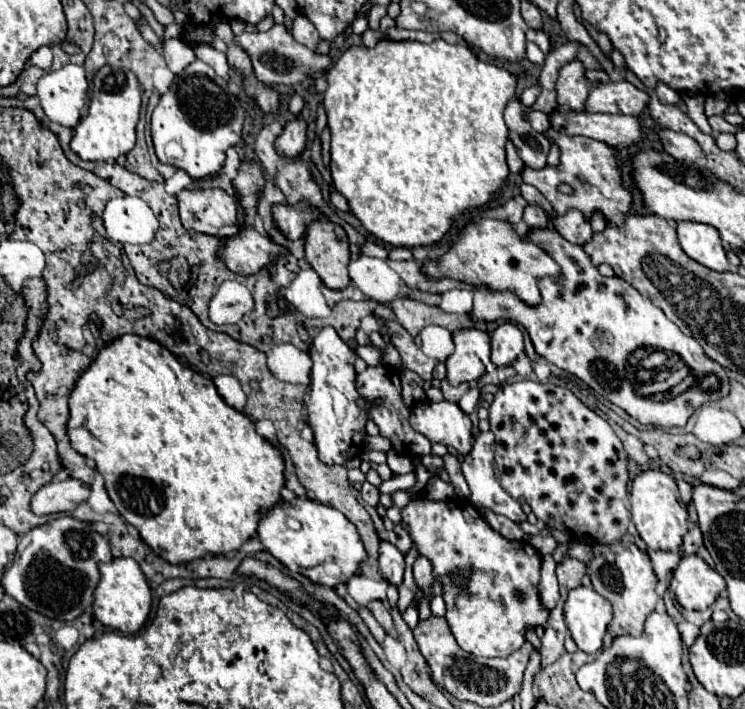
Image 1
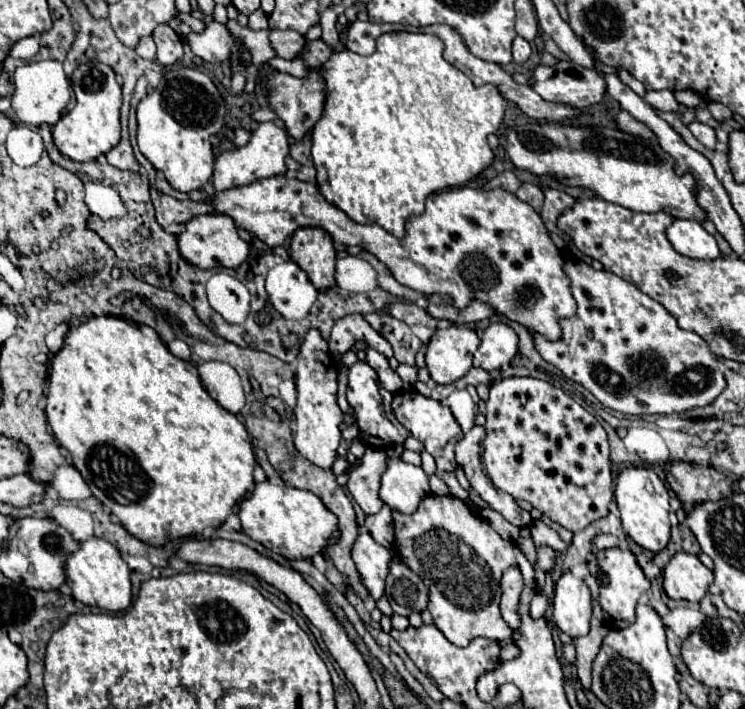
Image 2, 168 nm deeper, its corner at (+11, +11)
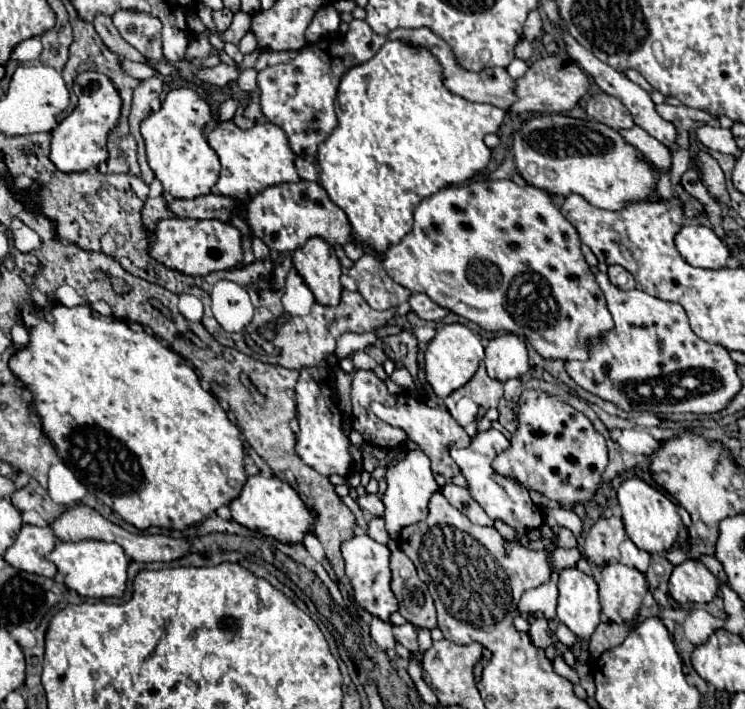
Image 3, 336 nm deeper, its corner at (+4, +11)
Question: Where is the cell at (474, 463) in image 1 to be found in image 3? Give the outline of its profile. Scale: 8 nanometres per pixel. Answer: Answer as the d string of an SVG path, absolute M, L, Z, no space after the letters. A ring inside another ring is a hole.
M495 428L477 434L471 444L467 448L461 450L451 450L451 458L455 460L455 464L459 466L461 474L467 480L467 490L471 494L471 498L475 502L479 502L479 506L493 518L493 520L501 520L507 526L515 528L517 534L527 534L533 528L539 528L543 524L543 514L541 510L533 504L533 500L529 498L529 490L523 488L523 484L501 476L493 470L493 460L499 452L509 448L509 440Z

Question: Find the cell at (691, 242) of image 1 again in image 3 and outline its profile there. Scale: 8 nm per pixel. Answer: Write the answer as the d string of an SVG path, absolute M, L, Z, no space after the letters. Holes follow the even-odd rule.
M685 224L675 236L675 244L681 258L695 268L717 270L729 258L727 244L703 224Z

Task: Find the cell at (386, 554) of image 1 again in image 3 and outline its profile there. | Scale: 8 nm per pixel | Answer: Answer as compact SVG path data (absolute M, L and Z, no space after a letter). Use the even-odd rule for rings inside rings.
M367 534L361 536L353 536L351 540L345 540L341 544L341 554L345 560L345 574L353 586L353 598L355 602L371 612L373 616L377 616L379 620L391 624L391 614L399 610L399 602L395 600L395 594L389 588L391 582L391 570L389 570L389 548L371 540Z

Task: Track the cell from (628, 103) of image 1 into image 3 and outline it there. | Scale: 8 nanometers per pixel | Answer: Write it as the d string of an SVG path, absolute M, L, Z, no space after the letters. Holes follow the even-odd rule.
M545 56L535 60L527 72L515 80L515 96L517 100L507 108L509 114L521 114L521 112L545 112L545 114L557 114L557 112L569 112L585 94L587 94L589 82L583 70L567 58L561 56Z

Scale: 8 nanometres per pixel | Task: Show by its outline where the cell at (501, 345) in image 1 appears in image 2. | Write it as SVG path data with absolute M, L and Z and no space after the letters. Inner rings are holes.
M492 322L482 332L482 344L478 348L480 366L484 370L496 370L502 364L508 364L518 354L518 336L504 322Z

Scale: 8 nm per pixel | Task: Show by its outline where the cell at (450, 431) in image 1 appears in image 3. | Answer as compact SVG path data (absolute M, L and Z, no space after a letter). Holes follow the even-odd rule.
M403 392L397 396L395 406L383 406L379 402L371 404L371 410L375 412L377 418L381 418L383 422L391 424L393 428L401 428L407 432L407 438L411 442L415 442L431 460L431 470L435 474L445 476L447 480L451 480L453 476L459 474L459 466L451 460L449 456L449 448L453 448L455 444L467 444L469 436L467 432L453 420L453 416L449 414L449 410L445 406L437 406L437 408L429 408L427 404L423 404L421 400L417 400L417 396Z

